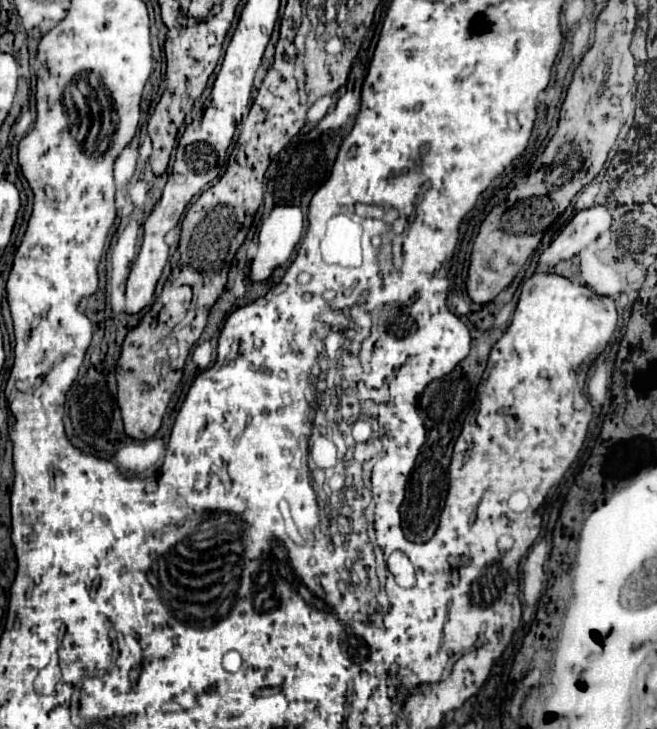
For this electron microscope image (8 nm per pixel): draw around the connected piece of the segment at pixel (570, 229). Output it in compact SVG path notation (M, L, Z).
M594 206L588 210L580 210L568 226L556 236L556 240L542 252L542 264L558 264L560 260L574 258L582 248L586 248L592 240L596 240L602 232L610 228L610 212L606 206Z

